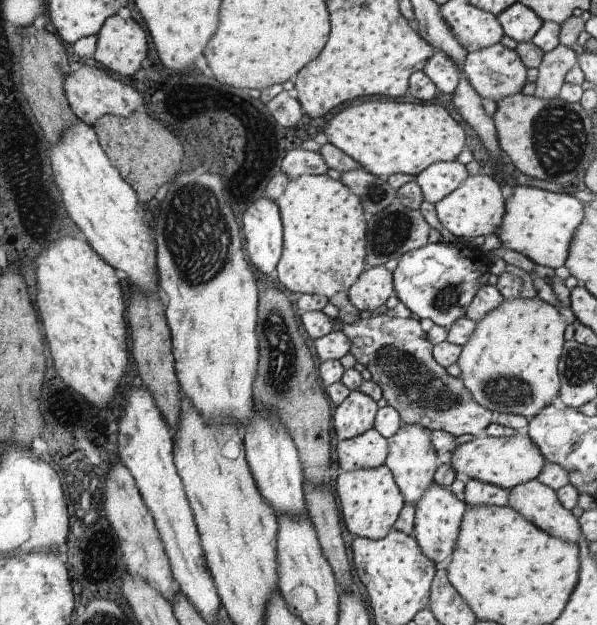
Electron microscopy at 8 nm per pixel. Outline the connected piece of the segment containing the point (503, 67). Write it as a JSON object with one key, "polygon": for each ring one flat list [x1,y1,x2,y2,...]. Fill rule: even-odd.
{"polygon":[[497,43,467,53,462,70,470,85,481,98,497,102,521,92,523,86,525,86,527,68,519,58,516,49,509,49,501,43]]}

